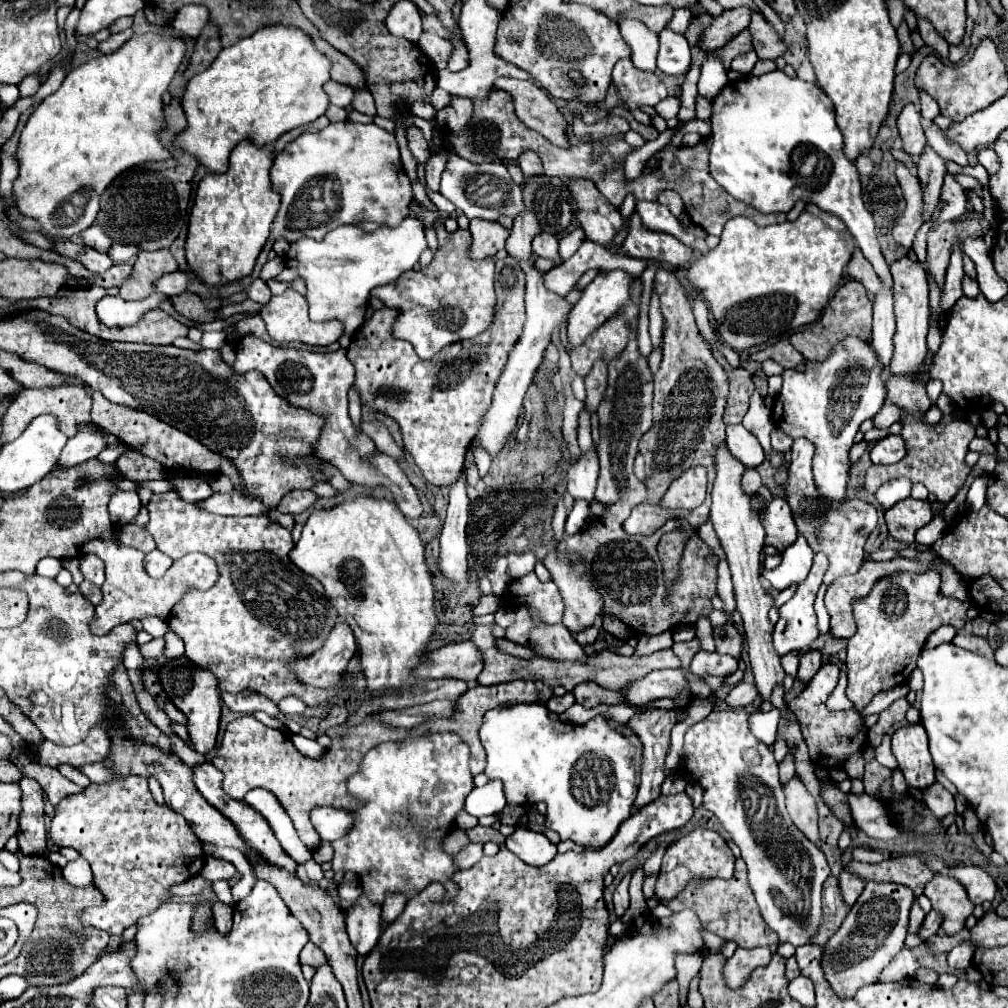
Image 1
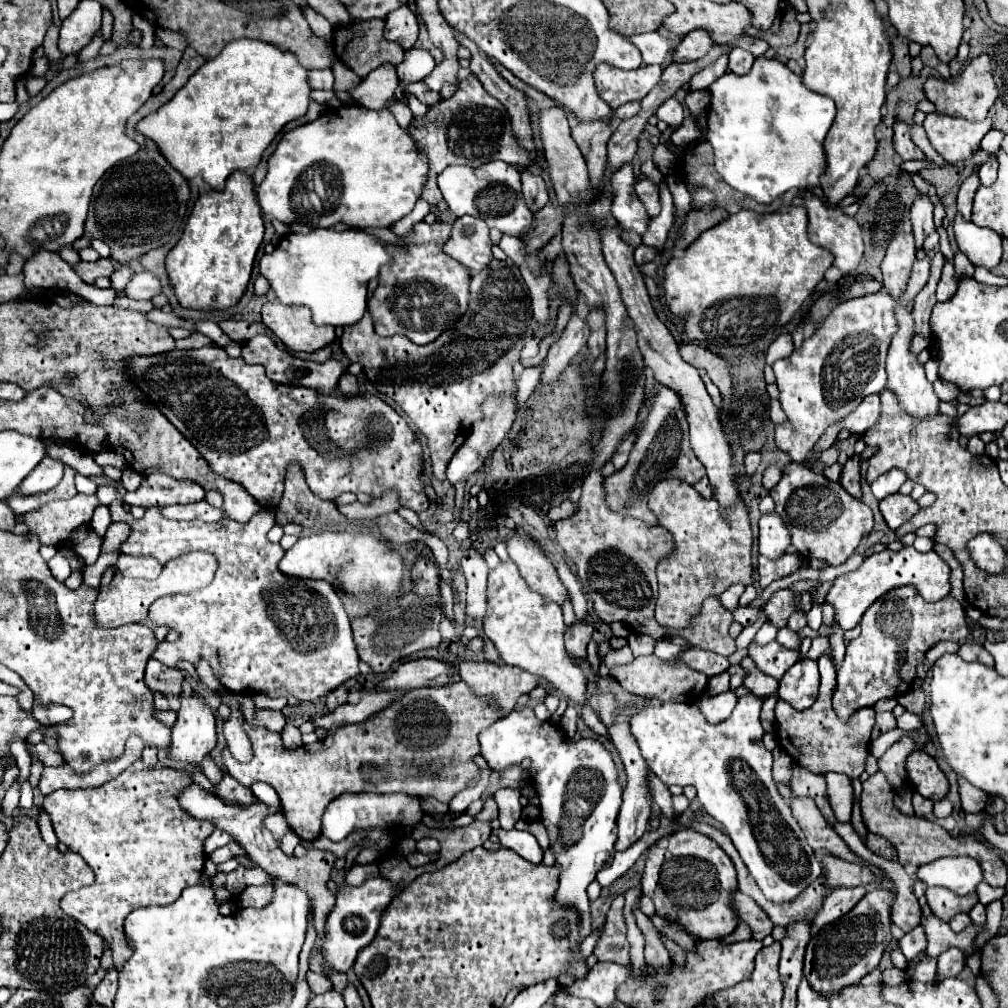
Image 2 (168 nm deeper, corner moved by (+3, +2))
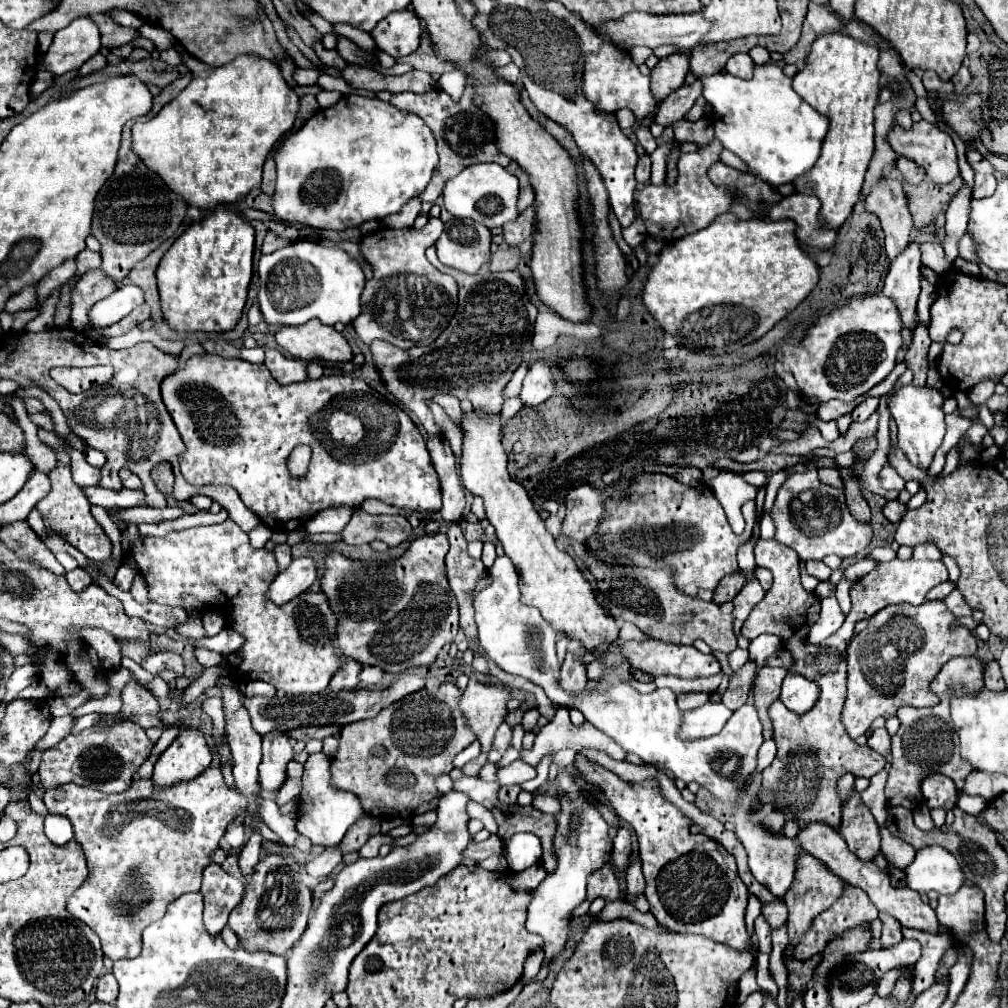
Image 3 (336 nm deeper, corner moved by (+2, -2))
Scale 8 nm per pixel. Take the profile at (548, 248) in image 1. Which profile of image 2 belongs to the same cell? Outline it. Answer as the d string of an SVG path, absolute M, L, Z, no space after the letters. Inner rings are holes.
M492 161L482 167L466 167L466 165L448 165L438 175L438 187L450 207L450 211L456 217L462 215L474 215L488 221L488 227L502 225L502 233L508 233L512 237L524 239L528 235L528 227L534 221L534 213L526 207L522 187L520 187L520 173L514 165Z

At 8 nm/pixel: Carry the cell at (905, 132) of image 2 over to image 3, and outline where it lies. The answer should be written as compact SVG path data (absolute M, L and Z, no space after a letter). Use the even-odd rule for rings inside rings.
M899 157L897 163L895 163L895 167L897 167L899 173L903 175L903 181L907 181L907 183L911 183L911 185L919 185L919 183L925 179L923 169L917 167L917 163L911 163L909 159Z

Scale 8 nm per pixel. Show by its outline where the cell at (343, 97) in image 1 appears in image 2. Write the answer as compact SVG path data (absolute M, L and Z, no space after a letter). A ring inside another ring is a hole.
M326 69L326 71L310 71L308 79L310 79L310 87L312 89L326 89L326 91L330 91L334 87L334 75L332 75L330 69Z

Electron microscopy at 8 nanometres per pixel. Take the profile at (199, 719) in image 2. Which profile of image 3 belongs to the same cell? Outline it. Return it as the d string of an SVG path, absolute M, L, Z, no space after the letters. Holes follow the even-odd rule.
M183 727L181 735L159 755L153 769L153 785L171 787L181 781L195 779L209 765L211 751L205 737L191 727Z

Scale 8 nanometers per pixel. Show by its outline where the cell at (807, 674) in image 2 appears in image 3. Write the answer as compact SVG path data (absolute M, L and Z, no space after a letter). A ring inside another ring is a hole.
M787 675L779 699L795 713L805 713L819 697L819 687L801 675Z

